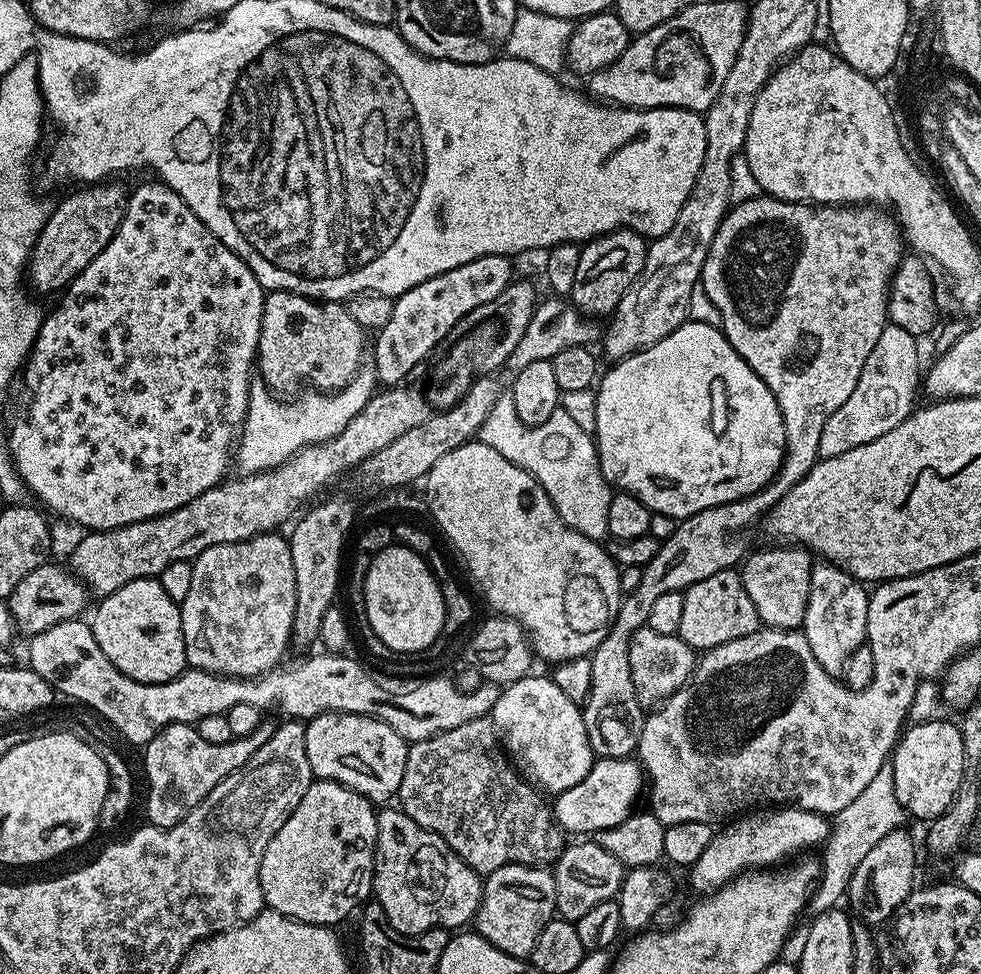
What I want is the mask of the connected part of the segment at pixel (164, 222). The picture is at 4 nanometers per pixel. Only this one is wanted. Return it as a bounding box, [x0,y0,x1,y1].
[6,182,266,532]

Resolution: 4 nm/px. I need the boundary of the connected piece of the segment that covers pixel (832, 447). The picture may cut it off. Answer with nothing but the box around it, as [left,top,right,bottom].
[821,322,922,458]

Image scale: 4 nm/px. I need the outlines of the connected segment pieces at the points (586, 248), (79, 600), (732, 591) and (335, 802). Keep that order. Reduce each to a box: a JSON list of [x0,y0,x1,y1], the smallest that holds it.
[[570,228,649,318],[7,562,90,638],[678,568,761,650],[260,779,377,926]]

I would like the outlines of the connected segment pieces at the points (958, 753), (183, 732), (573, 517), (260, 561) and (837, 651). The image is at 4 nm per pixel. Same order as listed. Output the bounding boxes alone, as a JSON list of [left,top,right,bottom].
[[890,719,964,822],[142,718,277,828],[478,394,614,541],[179,532,296,678],[802,562,869,677]]

